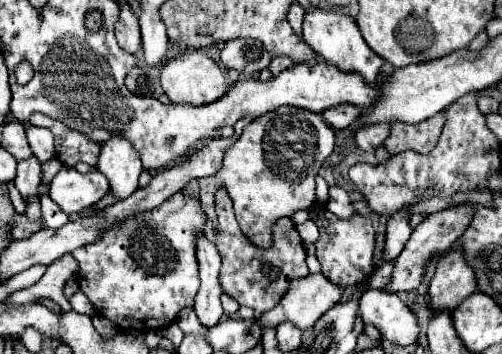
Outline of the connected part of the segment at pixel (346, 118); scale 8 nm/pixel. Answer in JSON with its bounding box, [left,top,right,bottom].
[323,104,361,130]

